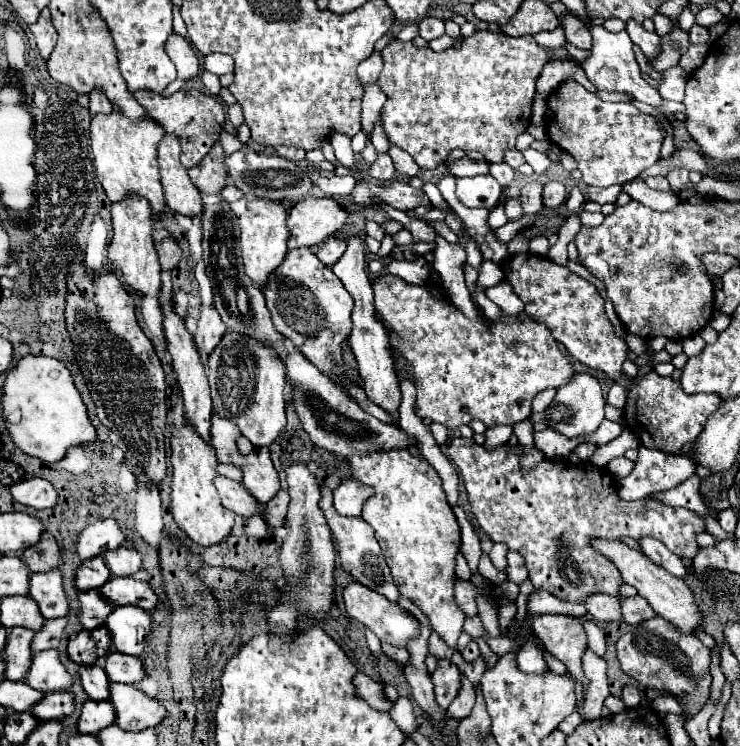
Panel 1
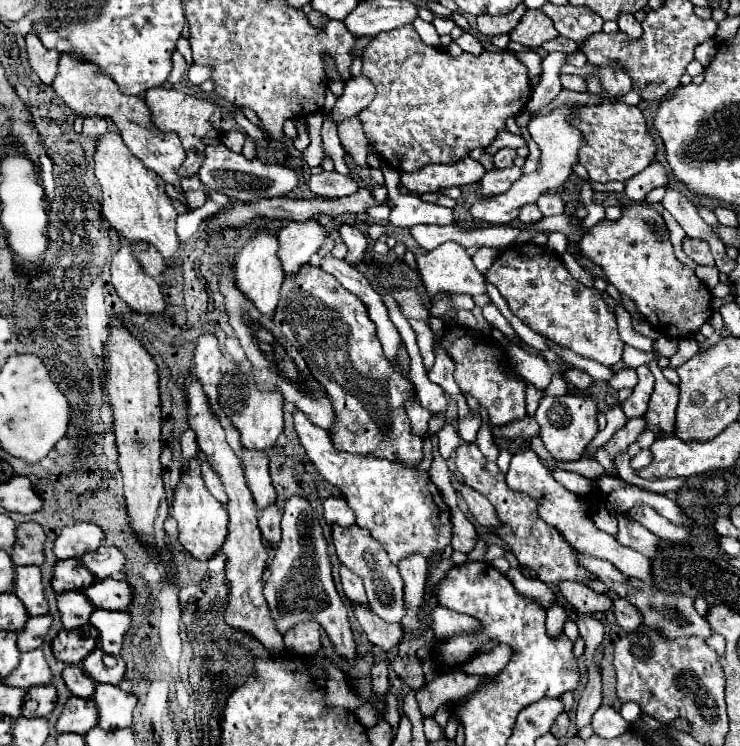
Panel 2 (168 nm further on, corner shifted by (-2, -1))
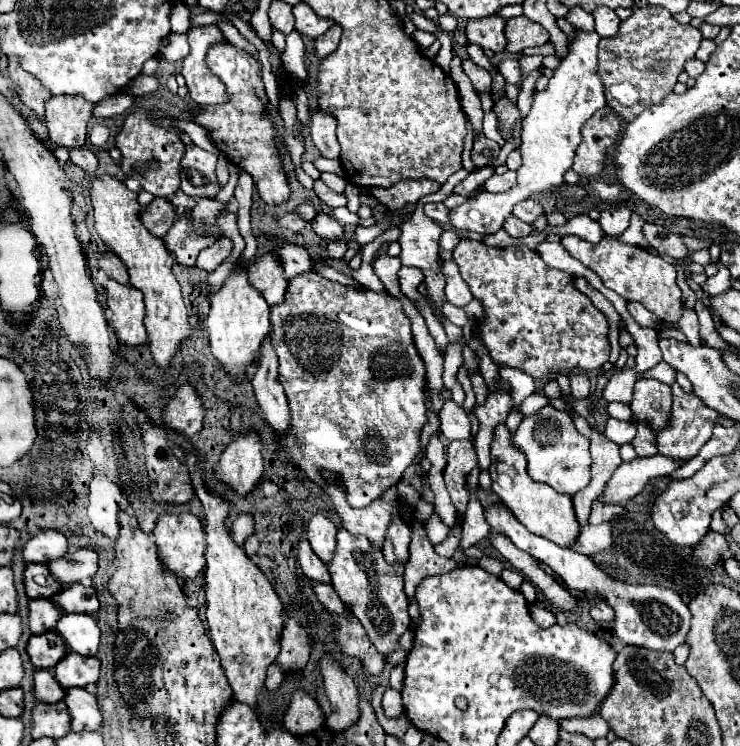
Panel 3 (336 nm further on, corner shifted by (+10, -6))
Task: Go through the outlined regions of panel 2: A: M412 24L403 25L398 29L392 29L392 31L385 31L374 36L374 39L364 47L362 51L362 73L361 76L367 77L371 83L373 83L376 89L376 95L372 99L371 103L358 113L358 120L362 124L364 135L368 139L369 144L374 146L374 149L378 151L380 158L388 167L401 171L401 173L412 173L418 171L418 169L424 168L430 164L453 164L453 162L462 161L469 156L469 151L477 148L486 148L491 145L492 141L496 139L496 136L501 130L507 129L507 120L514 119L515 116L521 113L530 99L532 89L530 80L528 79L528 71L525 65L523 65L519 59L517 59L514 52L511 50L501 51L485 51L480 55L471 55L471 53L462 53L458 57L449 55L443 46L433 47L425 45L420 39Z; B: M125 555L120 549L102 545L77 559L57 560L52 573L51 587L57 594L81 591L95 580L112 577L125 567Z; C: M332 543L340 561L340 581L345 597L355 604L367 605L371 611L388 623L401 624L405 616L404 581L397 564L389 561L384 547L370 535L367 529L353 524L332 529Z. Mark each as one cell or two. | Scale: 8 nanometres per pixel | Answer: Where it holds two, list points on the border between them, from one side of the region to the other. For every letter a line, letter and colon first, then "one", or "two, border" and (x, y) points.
A: one
B: two, border (79, 559), (79, 562), (95, 579)
C: two, border (340, 564), (342, 563), (347, 566), (360, 578), (364, 587), (367, 604)

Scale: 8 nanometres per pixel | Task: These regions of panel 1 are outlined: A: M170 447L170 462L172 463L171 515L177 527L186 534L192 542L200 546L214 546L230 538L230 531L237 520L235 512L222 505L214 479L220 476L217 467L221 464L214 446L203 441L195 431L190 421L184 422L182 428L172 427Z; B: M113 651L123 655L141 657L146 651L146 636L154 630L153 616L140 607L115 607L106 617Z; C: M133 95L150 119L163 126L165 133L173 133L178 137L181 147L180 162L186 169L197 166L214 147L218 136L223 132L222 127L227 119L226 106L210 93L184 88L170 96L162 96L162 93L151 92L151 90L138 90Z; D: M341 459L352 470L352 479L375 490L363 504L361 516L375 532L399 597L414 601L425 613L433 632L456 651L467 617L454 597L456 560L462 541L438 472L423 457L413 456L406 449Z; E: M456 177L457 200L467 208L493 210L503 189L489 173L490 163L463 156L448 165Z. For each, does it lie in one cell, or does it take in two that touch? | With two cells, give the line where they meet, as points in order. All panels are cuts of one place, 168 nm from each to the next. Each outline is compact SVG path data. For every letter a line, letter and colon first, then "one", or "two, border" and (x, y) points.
A: one
B: one
C: one
D: one
E: two, border (489, 173), (472, 175), (456, 177)

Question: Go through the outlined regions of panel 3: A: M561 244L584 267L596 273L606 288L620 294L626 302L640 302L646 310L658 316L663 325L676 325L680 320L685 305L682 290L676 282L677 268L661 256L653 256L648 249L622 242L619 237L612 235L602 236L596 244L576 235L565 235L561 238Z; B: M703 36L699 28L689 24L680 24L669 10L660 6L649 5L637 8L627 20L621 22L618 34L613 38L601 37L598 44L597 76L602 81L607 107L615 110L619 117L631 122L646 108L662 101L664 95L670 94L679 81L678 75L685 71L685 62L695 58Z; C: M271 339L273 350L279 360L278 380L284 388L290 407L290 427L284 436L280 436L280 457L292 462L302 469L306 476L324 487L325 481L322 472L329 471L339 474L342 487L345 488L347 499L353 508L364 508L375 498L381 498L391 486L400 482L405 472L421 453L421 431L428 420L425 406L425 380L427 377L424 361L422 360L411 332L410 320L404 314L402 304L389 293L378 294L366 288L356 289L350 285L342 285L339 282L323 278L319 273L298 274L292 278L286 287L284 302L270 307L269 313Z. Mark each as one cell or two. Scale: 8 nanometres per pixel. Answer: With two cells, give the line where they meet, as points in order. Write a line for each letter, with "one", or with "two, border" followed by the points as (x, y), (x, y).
A: one
B: one
C: one

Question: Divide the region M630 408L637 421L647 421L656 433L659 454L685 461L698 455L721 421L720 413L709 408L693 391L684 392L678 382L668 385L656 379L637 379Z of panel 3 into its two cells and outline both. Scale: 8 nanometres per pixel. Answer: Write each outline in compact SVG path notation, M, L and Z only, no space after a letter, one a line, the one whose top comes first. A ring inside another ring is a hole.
M637 379L630 403L632 415L637 421L647 421L652 431L664 428L671 414L672 391L668 384L654 379Z
M673 382L669 386L672 391L673 403L666 426L656 433L658 451L659 454L665 454L670 458L689 461L695 458L702 446L710 440L715 426L721 421L721 414L709 408L693 391L684 392L678 382Z

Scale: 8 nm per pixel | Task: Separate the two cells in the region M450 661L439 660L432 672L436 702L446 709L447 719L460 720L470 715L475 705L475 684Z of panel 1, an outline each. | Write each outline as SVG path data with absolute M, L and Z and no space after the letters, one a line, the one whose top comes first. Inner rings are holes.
M438 659L436 670L432 672L436 702L442 709L447 709L460 693L462 673L458 669L456 664Z
M461 675L461 690L458 697L446 709L447 719L460 720L470 715L475 705L475 684L470 682L467 675Z

